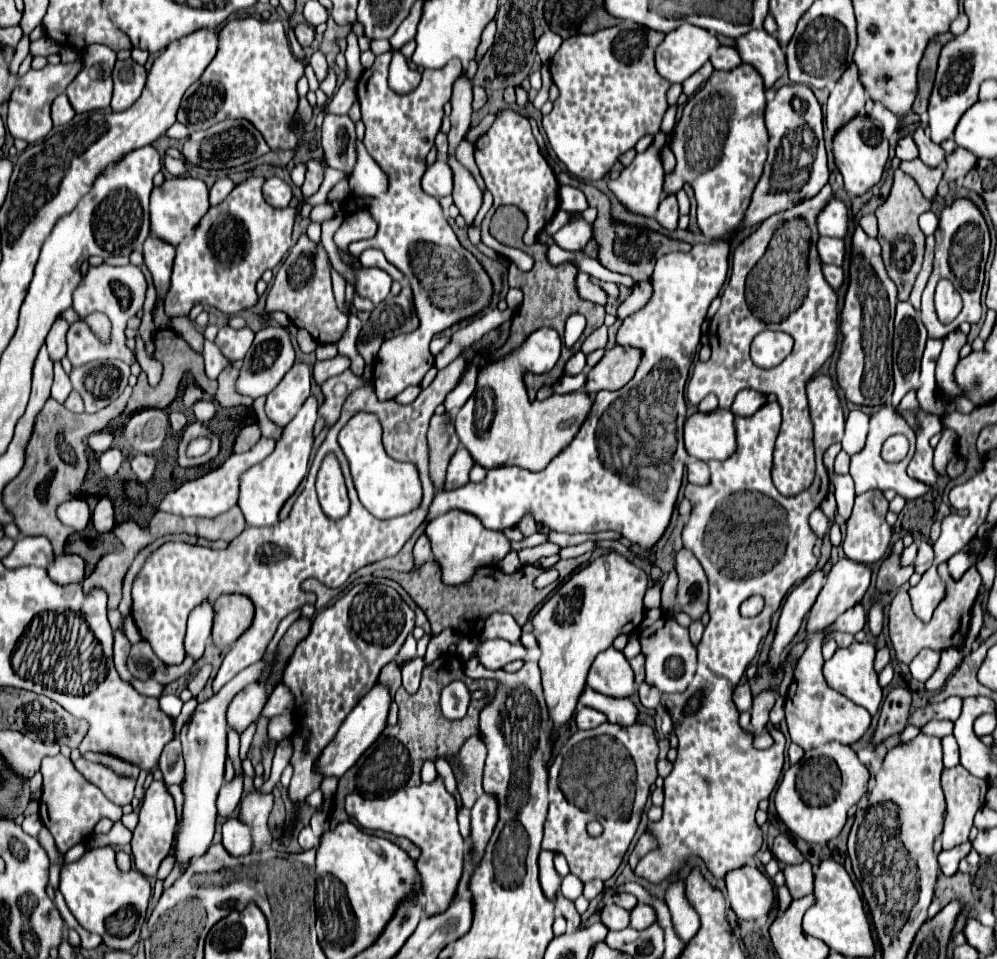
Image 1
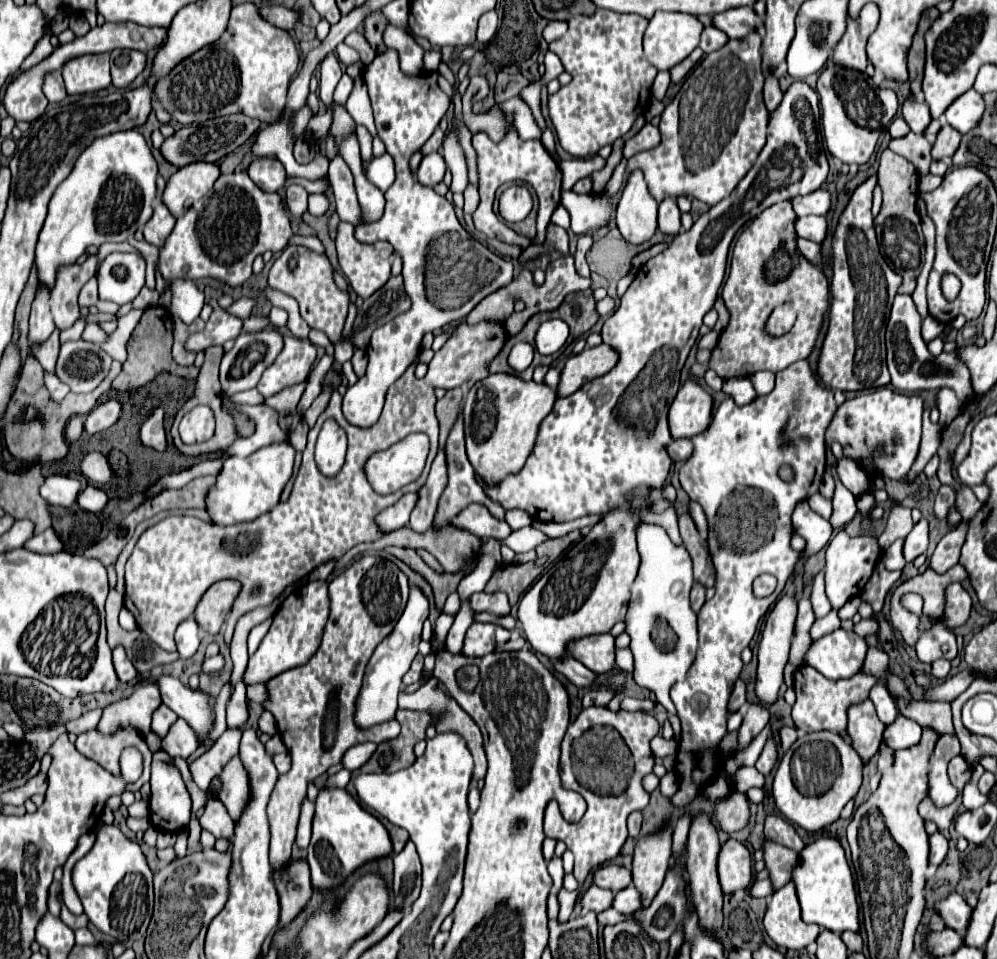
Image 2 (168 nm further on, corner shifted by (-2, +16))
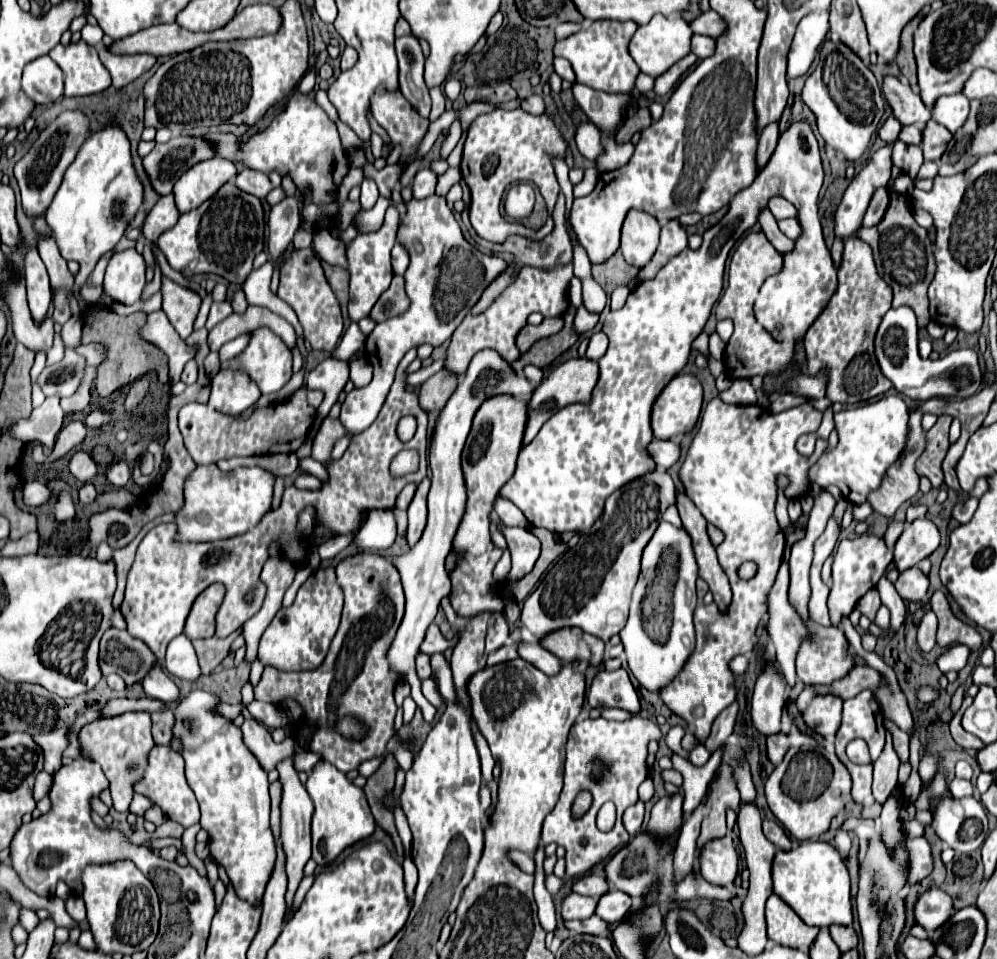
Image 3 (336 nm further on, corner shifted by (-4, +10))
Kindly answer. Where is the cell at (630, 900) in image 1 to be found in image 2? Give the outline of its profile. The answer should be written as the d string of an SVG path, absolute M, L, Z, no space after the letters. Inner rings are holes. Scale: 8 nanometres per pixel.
M610 864L594 872L594 884L612 892L620 892L622 888L628 888L632 884L632 872L624 866Z

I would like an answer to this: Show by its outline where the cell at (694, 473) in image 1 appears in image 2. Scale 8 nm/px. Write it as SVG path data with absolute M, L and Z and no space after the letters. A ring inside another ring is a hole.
M682 438L682 440L674 440L666 450L668 450L668 454L672 456L674 462L682 462L682 460L688 460L692 456L694 444L692 444L692 440Z

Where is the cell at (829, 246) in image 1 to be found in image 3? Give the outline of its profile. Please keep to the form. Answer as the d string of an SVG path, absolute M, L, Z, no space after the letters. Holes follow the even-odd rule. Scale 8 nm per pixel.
M786 218L786 220L778 220L778 228L790 238L790 240L796 240L800 234L802 234L802 228L798 224L796 218Z

